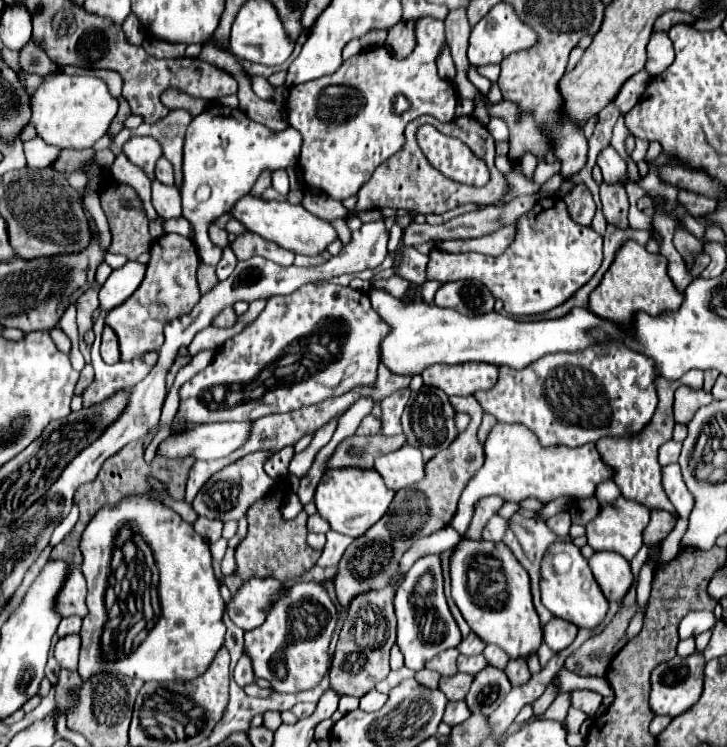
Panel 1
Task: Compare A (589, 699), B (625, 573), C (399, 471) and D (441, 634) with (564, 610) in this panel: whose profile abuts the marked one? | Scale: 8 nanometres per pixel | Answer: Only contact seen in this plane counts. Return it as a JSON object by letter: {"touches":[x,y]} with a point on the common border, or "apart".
{"A":"apart","B":{"touches":[597,582]},"C":"apart","D":"apart"}

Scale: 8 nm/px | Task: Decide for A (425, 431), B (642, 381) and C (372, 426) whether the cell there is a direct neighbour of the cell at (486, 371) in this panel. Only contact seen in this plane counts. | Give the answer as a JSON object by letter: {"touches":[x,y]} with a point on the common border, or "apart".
{"A":{"touches":[437,387]},"B":{"touches":[493,386]},"C":"apart"}

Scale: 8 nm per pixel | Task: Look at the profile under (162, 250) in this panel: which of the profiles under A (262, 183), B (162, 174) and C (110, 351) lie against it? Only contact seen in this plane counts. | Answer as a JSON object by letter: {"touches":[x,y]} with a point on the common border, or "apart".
{"A":"apart","B":"apart","C":{"touches":[117,339]}}

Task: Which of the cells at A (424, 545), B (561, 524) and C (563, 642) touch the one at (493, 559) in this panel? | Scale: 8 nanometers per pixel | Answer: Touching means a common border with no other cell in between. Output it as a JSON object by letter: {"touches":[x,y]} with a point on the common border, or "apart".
{"A":{"touches":[457,544]},"B":"apart","C":{"touches":[542,634]}}

